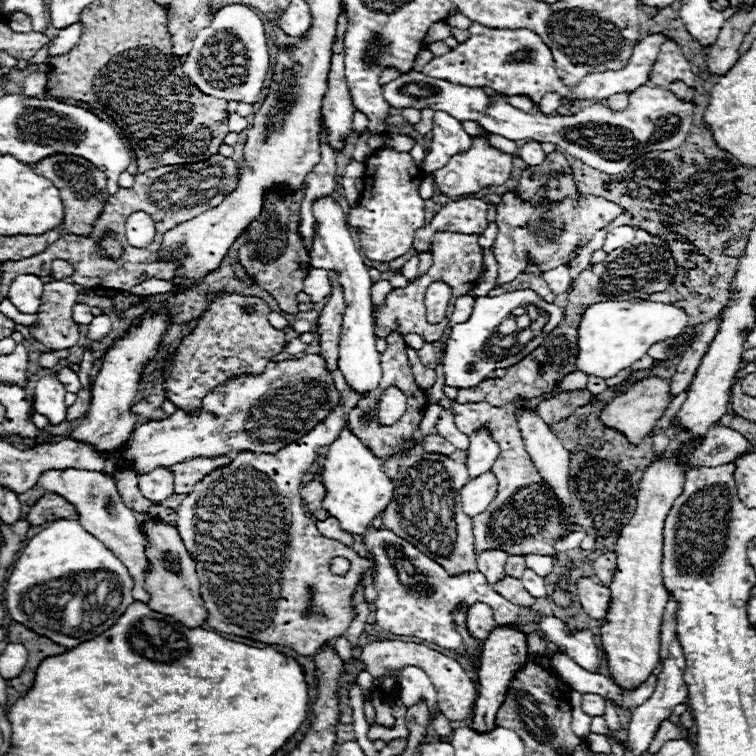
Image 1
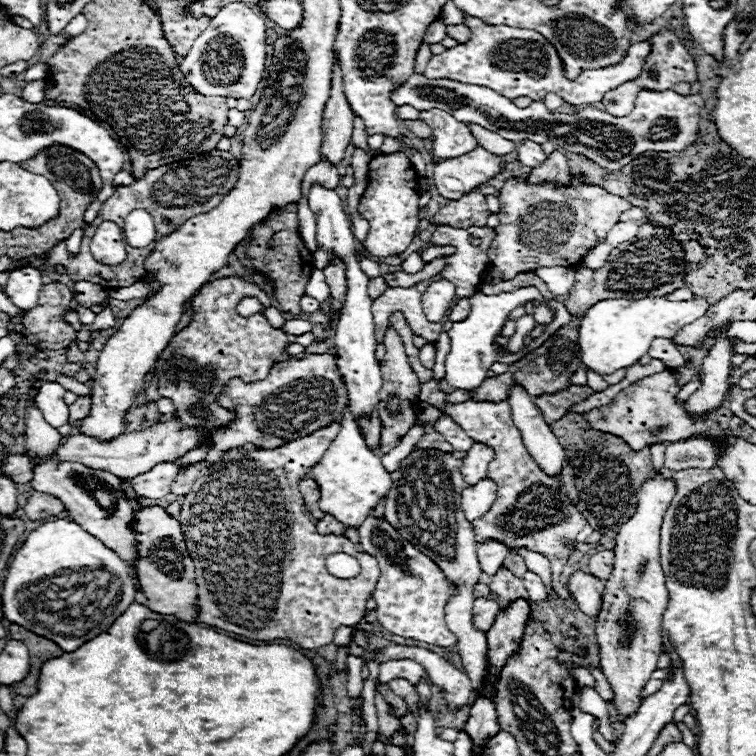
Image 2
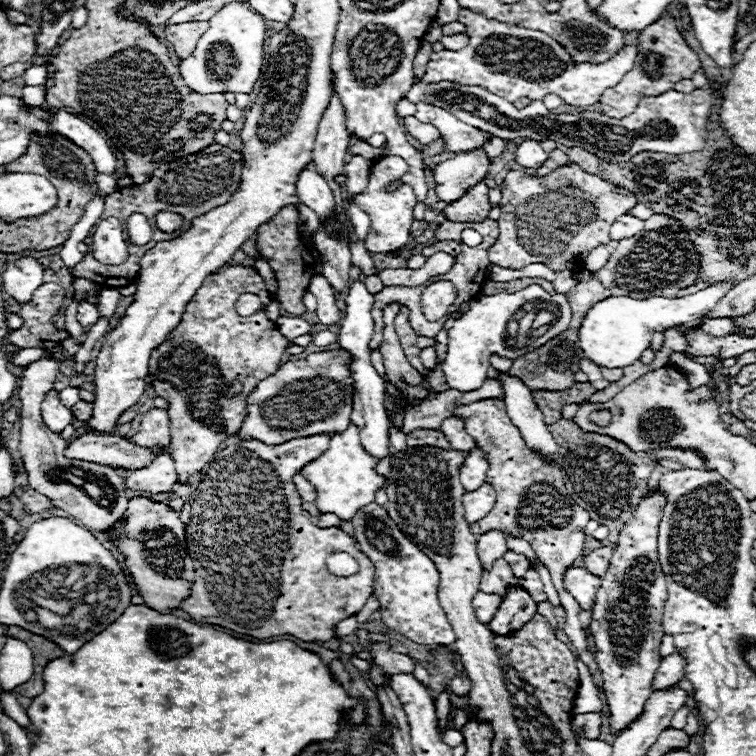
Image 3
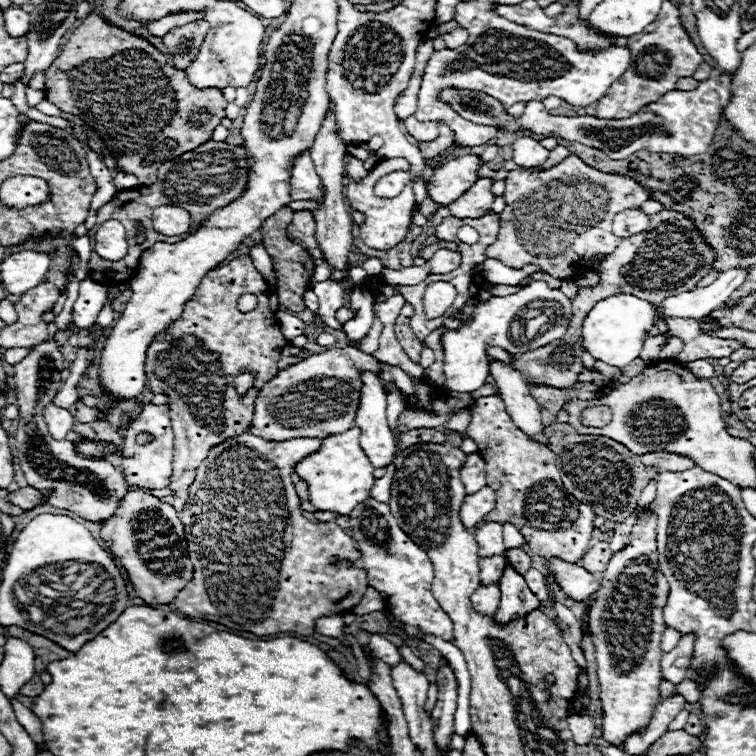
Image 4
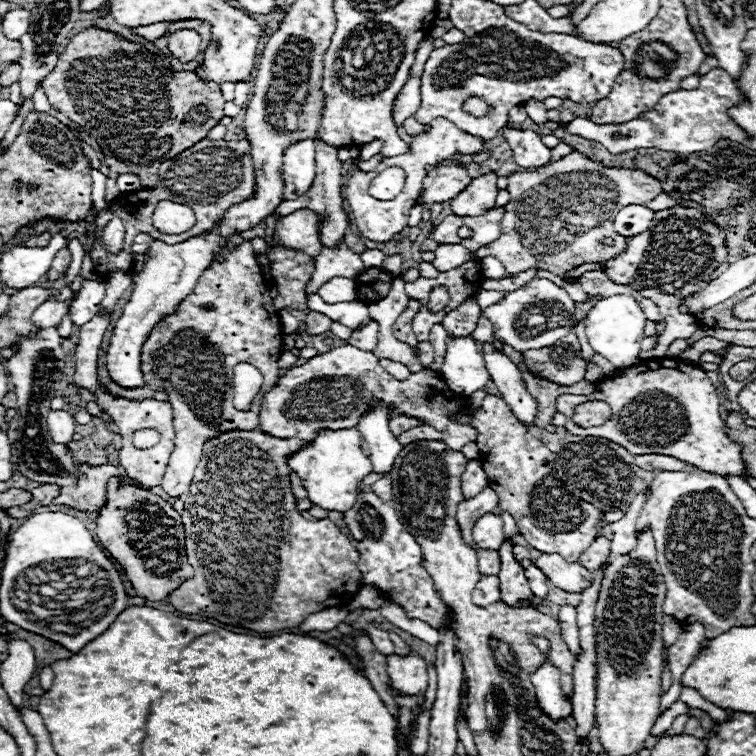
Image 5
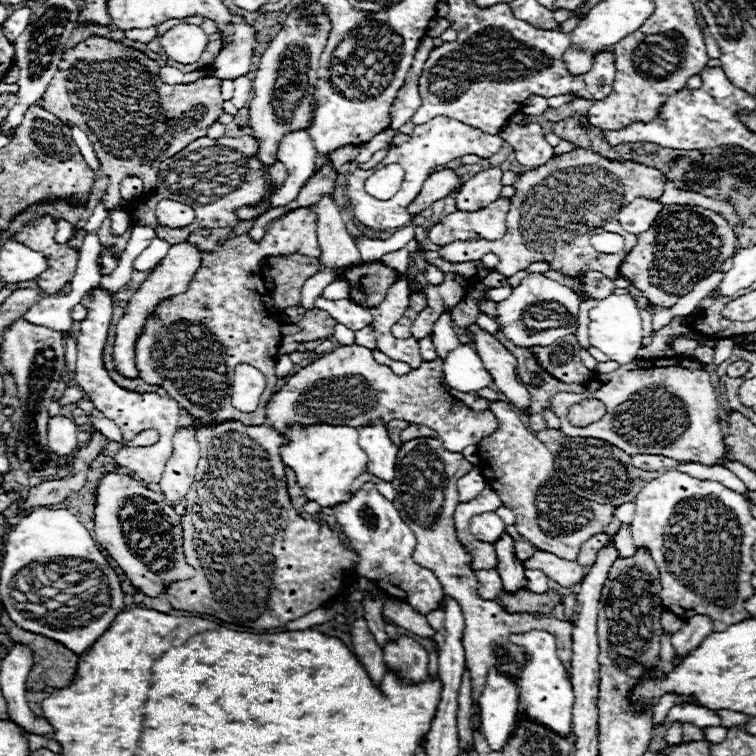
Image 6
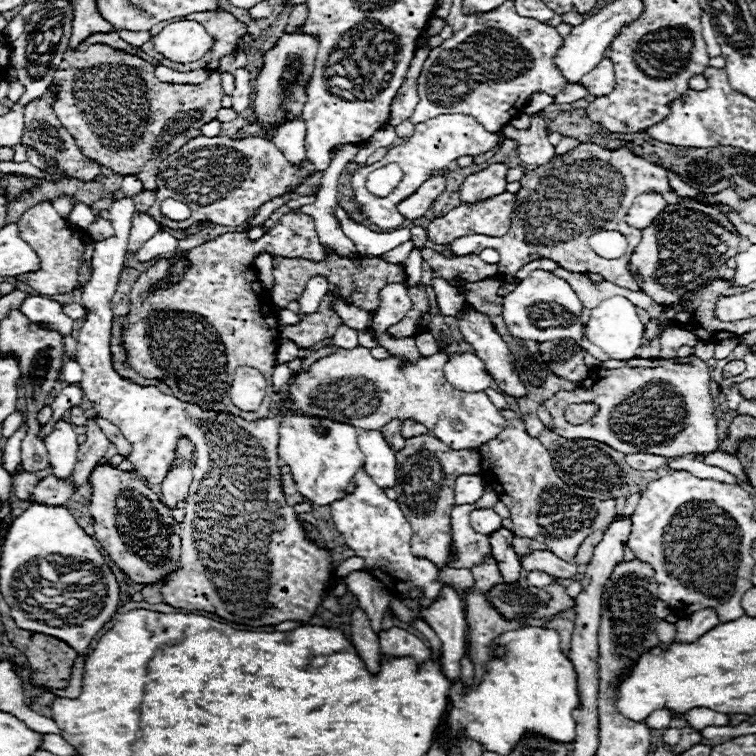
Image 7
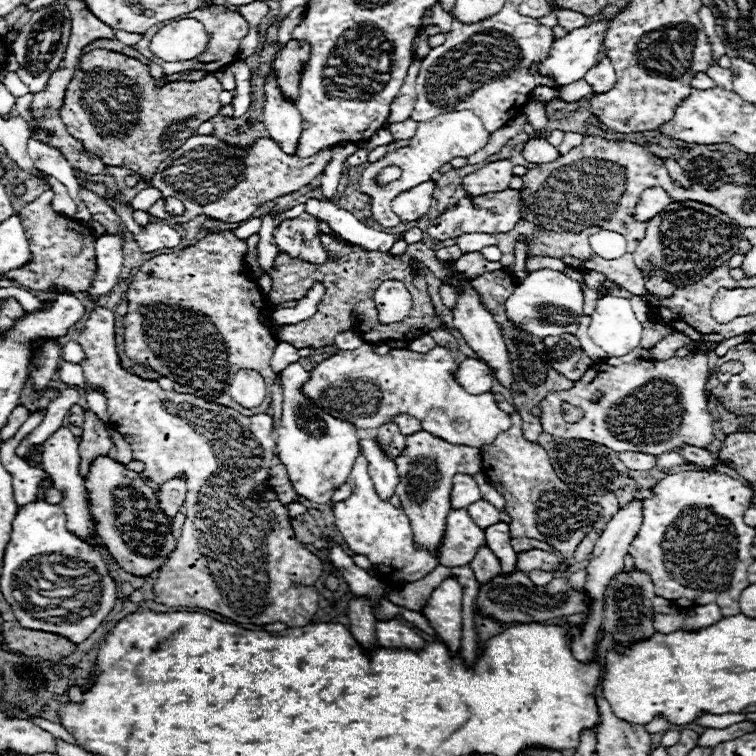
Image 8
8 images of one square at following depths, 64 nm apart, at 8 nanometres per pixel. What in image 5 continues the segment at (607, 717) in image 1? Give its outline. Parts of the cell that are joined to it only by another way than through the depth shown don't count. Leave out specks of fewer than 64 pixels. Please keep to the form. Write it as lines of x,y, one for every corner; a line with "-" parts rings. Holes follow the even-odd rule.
488,394
484,398
482,406
474,412
472,426
478,430
476,444
480,448
482,468
490,478
488,486
494,488
500,498
494,514
512,514
520,534
538,552
560,554
564,560
578,562
578,556
592,544
598,530
604,526
604,522
600,522
602,512
570,494
562,480
554,478
554,454
514,418
500,396

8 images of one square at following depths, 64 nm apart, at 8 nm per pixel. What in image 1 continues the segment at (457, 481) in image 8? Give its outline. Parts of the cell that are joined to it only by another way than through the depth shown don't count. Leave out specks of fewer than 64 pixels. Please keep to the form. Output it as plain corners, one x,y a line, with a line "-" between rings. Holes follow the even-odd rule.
480,428
478,432
470,434
470,460
466,460
466,468
470,472
470,478
478,478
480,474
488,472
498,458
500,446
492,440
488,428

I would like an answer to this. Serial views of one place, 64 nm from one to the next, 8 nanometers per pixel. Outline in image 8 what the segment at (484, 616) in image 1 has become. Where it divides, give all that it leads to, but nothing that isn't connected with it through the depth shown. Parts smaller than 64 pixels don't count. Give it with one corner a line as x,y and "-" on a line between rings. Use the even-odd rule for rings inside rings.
484,546
478,550
476,558
470,562
470,568
478,584
486,584
486,580
500,574
500,560
494,556
494,552
488,546

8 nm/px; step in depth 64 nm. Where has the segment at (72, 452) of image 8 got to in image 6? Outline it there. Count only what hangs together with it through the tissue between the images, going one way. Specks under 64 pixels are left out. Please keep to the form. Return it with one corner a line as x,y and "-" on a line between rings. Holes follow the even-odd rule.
62,414
48,420
48,444
60,456
68,456
76,448
76,424

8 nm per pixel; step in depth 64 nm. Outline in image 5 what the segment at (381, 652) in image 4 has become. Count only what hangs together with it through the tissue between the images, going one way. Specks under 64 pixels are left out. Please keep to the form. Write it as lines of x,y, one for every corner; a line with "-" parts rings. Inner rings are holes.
370,626
370,628
368,628
368,636
370,636
372,644
378,648
378,652
382,652
384,656
394,654
394,644
392,644
392,640
388,638
388,632
386,632
386,630
380,630
380,628
376,628
376,626

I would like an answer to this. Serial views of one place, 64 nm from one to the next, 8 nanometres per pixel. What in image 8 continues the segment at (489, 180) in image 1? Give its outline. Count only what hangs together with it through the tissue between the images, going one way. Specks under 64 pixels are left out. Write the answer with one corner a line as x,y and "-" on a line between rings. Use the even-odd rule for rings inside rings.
428,180
422,182
420,186
412,188
410,192
402,192
402,196
394,198
392,208
394,212
402,218
402,220
418,220
420,216
424,216
428,212
428,208
432,206
432,198
434,198
434,190
436,190
436,182

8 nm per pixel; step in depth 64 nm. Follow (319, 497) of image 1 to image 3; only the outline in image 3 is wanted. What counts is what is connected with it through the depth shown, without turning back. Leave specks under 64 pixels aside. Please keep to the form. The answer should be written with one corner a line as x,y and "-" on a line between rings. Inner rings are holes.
302,474
294,476
294,484
296,484
296,488
298,488
300,496
302,496
302,508
306,508
306,512
310,512
312,516
320,516
322,512
314,504
316,502
316,490
314,490
314,486

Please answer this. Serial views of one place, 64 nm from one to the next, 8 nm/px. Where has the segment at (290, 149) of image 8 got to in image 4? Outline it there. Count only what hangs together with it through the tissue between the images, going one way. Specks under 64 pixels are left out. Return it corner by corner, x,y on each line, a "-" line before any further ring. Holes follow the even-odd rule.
308,152
294,164
290,184
292,184
290,194
294,200
322,200
324,198
322,180
316,174
316,168
314,168

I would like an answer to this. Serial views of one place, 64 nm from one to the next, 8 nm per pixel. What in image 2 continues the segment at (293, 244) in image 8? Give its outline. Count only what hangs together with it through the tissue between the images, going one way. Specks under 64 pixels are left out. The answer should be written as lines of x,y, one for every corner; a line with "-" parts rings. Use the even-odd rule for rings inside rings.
236,276
202,286
194,300
192,322
170,340
154,364
160,396
174,402
174,414
180,416
186,426
208,424
216,428
230,422
234,414
218,408
214,402
220,386
224,386
230,378
242,378
246,382
266,378
272,364
278,362
278,356
282,356
288,346
288,336
282,330
272,328
264,314
244,318
236,312
236,306
244,296
258,298
264,308
272,304
258,286
246,284
-
196,448
196,450
192,450
192,452
188,452
186,456
182,456
180,460
176,460
176,464
178,466
186,466
186,464
194,464
194,462
202,462
202,460
206,460
206,448

